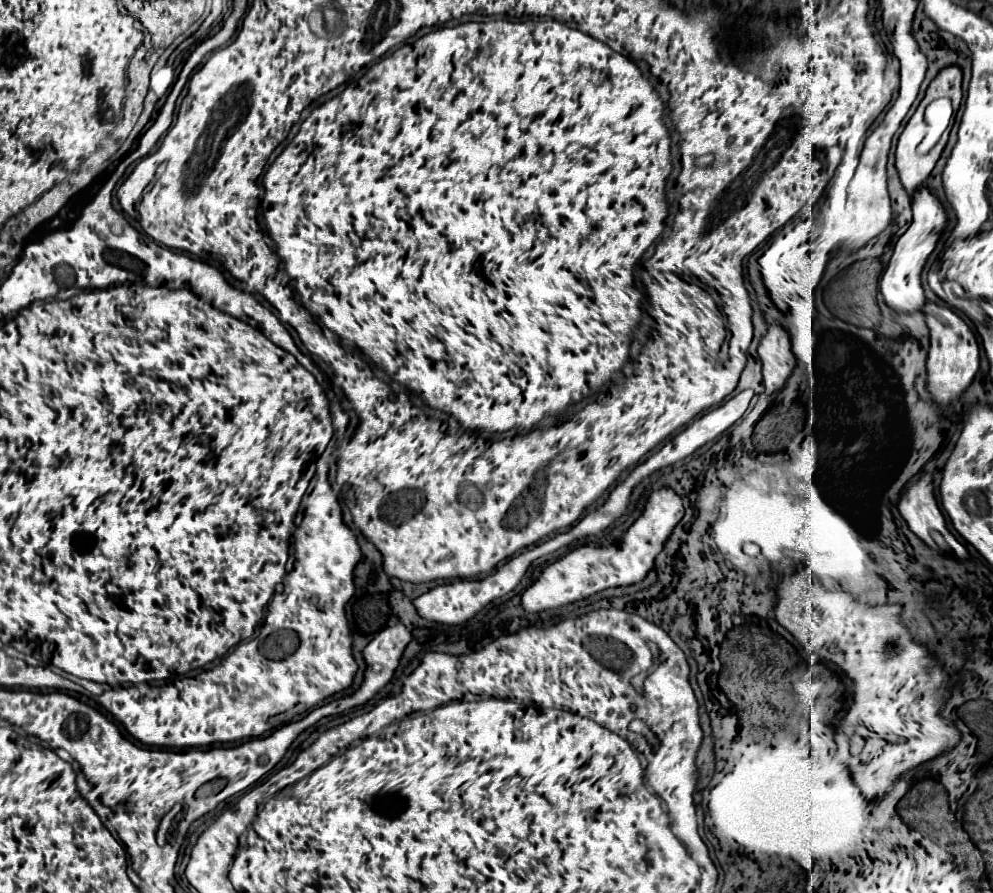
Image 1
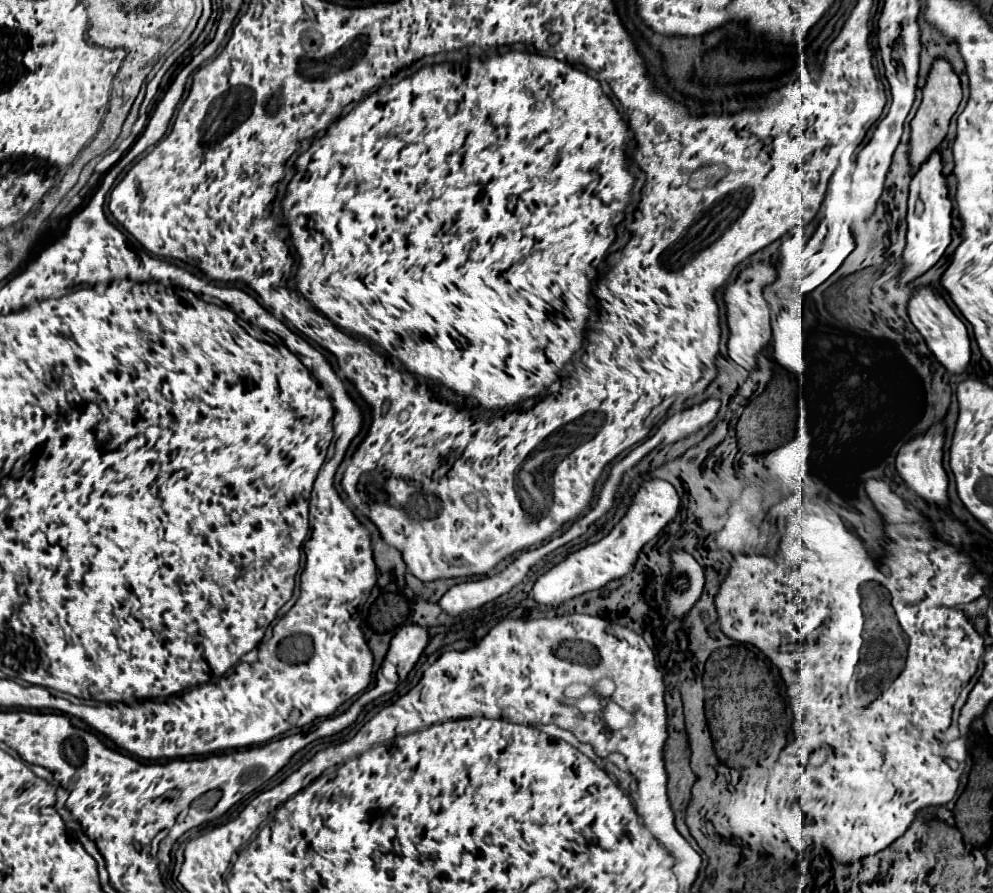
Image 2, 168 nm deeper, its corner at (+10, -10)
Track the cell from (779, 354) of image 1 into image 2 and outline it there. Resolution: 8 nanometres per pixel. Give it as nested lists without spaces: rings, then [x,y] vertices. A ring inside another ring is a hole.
[[[753,264],[739,274],[735,284],[725,290],[725,304],[727,304],[727,318],[729,318],[729,356],[745,370],[757,370],[757,356],[769,346],[773,340],[769,308],[763,300],[763,288],[775,280],[775,268],[771,264]]]

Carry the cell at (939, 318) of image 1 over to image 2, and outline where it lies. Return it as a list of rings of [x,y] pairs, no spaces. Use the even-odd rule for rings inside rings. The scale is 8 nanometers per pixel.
[[[931,286],[927,288],[919,288],[915,290],[915,294],[909,300],[907,306],[907,314],[913,322],[913,326],[919,330],[919,334],[923,336],[927,348],[931,350],[931,354],[937,358],[937,362],[941,362],[941,366],[949,372],[949,374],[961,374],[965,372],[969,360],[971,360],[971,348],[969,348],[969,334],[965,324],[953,314],[953,310],[949,308],[949,304],[939,296],[937,290],[933,290]]]

